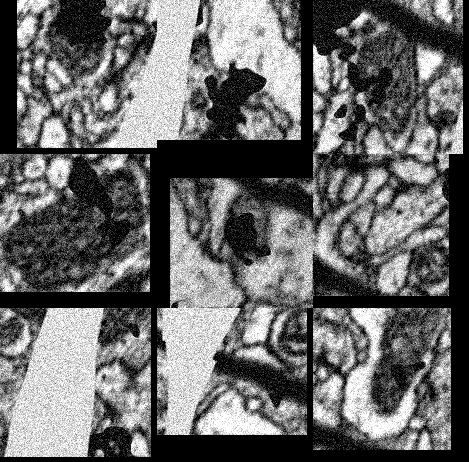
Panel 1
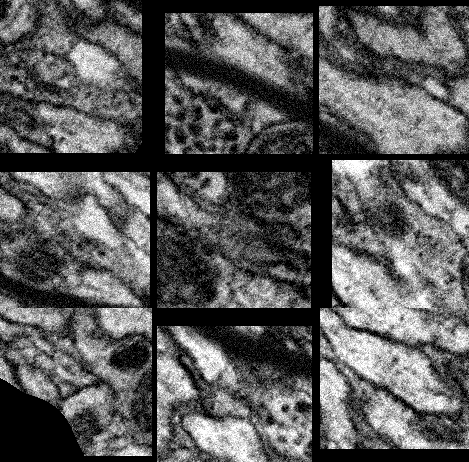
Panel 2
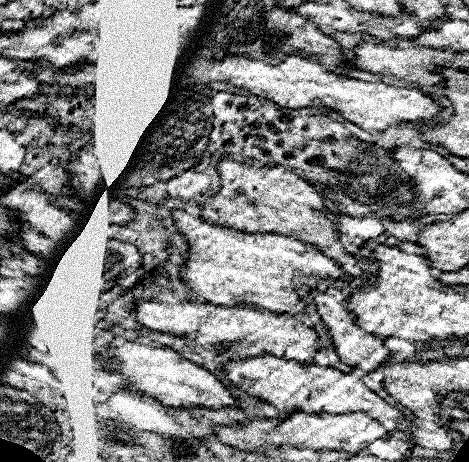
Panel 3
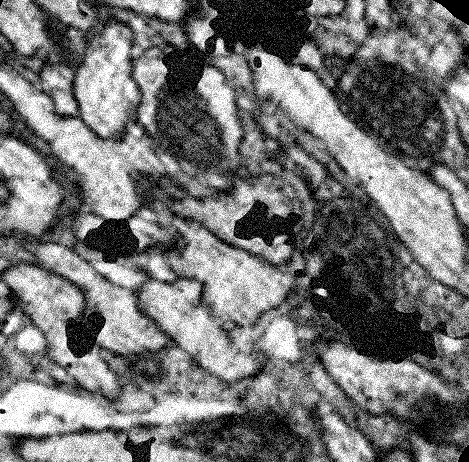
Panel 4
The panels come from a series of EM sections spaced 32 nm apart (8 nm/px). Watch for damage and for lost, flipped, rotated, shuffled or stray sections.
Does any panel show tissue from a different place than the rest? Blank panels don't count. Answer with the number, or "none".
1

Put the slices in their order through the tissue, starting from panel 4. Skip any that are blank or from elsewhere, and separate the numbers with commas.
4, 3, 2

